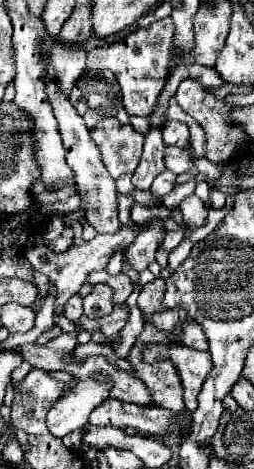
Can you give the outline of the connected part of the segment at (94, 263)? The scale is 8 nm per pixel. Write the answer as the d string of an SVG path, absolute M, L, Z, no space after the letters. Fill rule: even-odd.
M122 228L118 234L98 234L94 240L90 242L84 242L80 238L80 230L76 230L76 236L74 236L74 244L62 252L62 254L56 254L48 248L40 248L40 244L34 244L34 246L28 246L26 248L26 260L32 264L32 268L36 272L42 272L46 274L54 284L56 284L56 302L54 302L54 308L56 308L56 314L62 314L64 310L64 304L68 302L70 296L78 294L78 290L82 288L82 284L86 284L86 278L92 270L104 270L110 256L118 250L118 248L128 248L128 244L132 244L136 238L136 232L130 230L130 228ZM42 250L42 252L40 252Z

